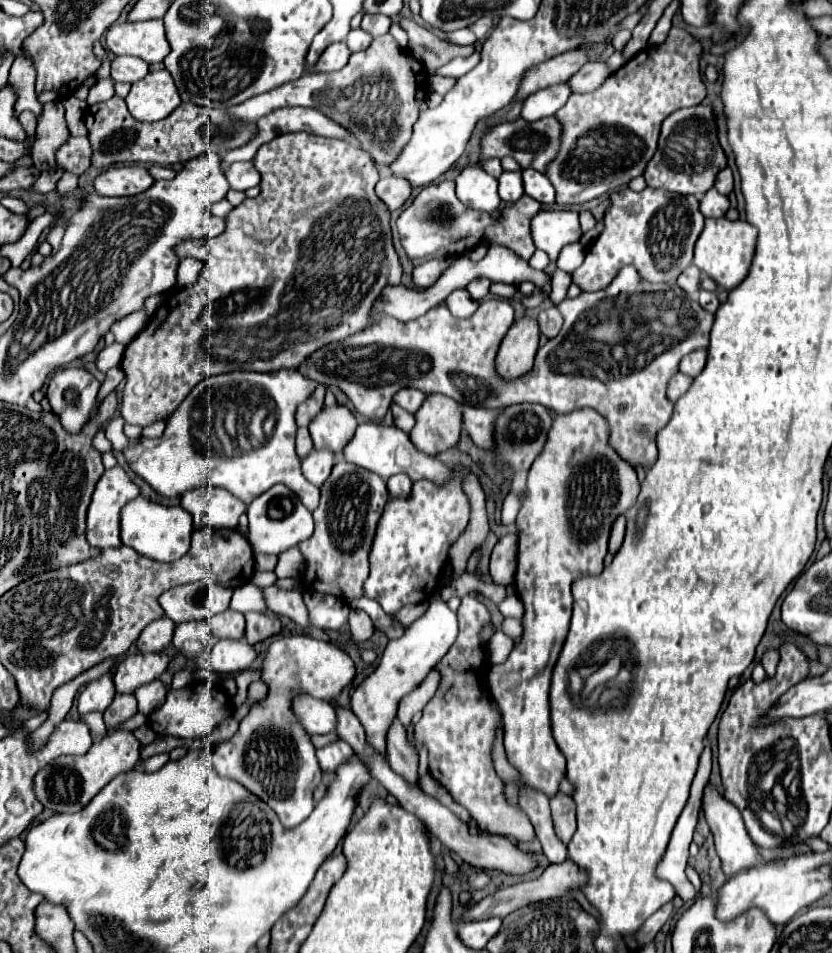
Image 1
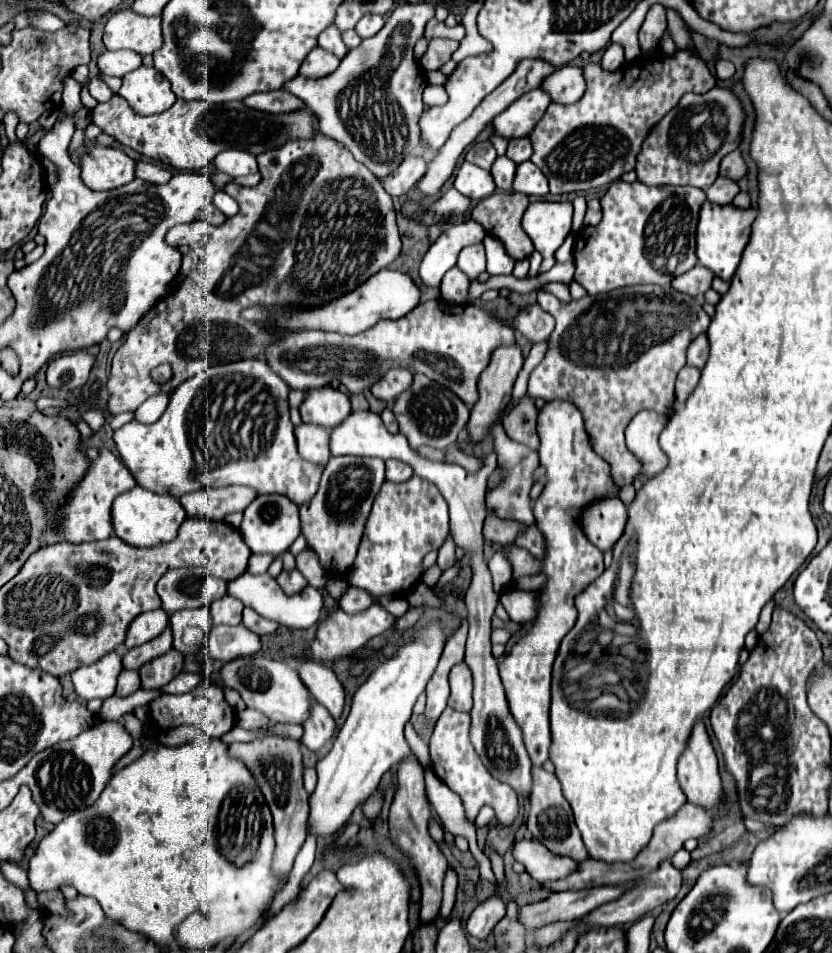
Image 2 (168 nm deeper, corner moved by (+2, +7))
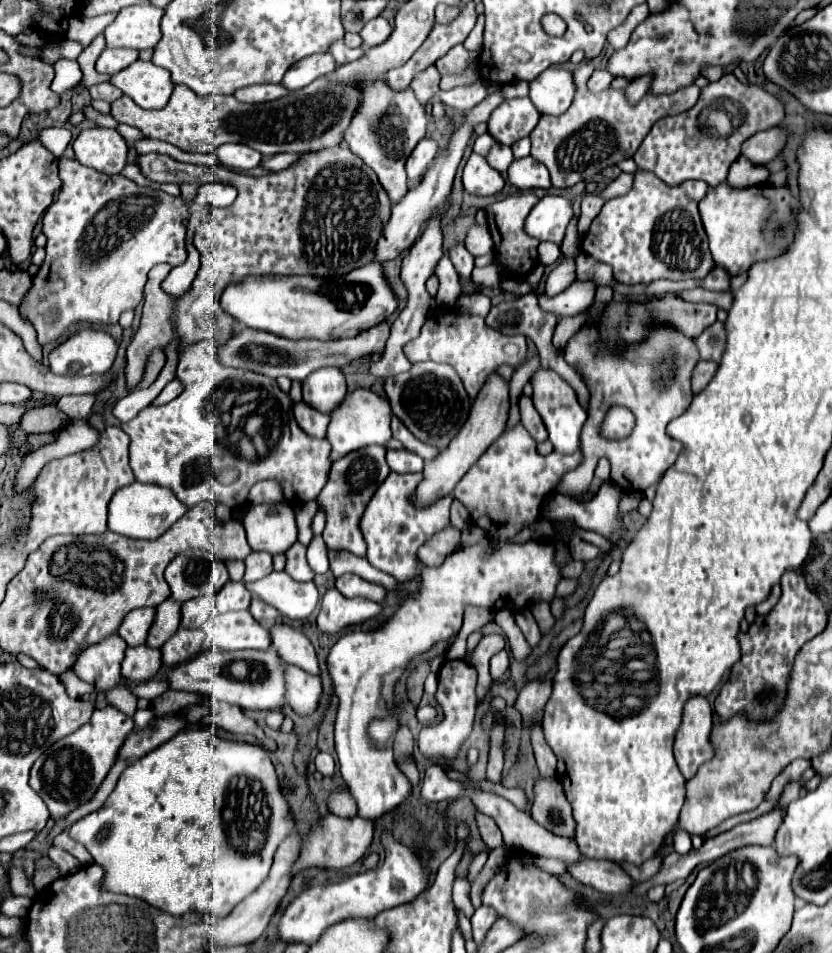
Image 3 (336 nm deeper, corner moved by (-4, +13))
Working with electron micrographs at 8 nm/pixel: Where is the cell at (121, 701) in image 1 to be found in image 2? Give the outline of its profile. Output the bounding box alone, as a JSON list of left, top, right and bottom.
[116,671,140,697]

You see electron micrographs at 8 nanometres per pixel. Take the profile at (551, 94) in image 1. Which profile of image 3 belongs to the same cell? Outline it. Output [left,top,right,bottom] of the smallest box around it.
[488,97,540,145]

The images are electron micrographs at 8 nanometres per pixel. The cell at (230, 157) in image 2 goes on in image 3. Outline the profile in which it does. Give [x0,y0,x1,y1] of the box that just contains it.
[216,143,262,171]

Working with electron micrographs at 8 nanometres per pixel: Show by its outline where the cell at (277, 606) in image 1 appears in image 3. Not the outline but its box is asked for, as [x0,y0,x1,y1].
[286,541,314,581]

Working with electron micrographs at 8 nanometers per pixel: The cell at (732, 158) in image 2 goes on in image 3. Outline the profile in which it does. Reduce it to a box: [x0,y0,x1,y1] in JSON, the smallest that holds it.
[742,127,788,165]

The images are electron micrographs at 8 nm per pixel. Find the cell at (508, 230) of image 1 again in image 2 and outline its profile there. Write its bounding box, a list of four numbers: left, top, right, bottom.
[472,193,534,261]

